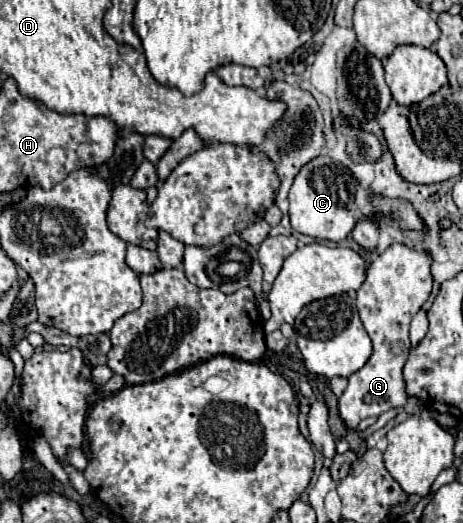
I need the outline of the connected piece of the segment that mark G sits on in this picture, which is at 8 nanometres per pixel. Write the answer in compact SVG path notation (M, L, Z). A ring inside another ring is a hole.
M394 243L372 261L366 279L358 289L356 305L360 311L362 325L372 339L374 351L366 365L358 373L348 377L348 387L338 401L340 417L352 431L356 431L358 423L366 417L378 417L392 407L406 405L402 367L410 353L408 329L412 317L420 311L432 291L430 263L432 259L426 253L408 249L402 243Z

